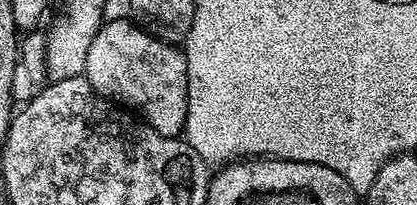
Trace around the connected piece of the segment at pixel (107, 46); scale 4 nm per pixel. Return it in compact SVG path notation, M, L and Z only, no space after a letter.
M124 17L113 23L105 22L94 41L90 41L90 54L86 56L83 78L88 80L88 84L102 98L110 99L133 112L140 111L136 112L139 118L158 133L174 139L183 132L188 112L188 70L184 52L179 46L164 43L152 35L147 35L141 27Z

